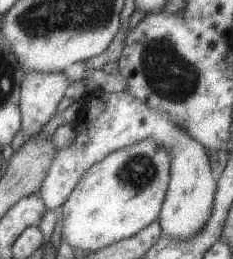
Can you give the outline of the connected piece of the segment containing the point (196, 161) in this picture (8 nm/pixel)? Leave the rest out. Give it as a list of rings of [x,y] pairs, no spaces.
[[[89,91],[80,105],[72,122],[76,136],[64,148],[58,149],[38,191],[44,206],[55,209],[64,204],[88,167],[107,154],[124,146],[132,146],[138,140],[152,138],[170,156],[169,182],[157,218],[161,234],[168,234],[176,240],[186,240],[200,232],[212,212],[216,188],[204,146],[190,138],[182,128],[174,126],[166,112],[150,110],[144,102],[132,98],[124,91],[115,93]]]

